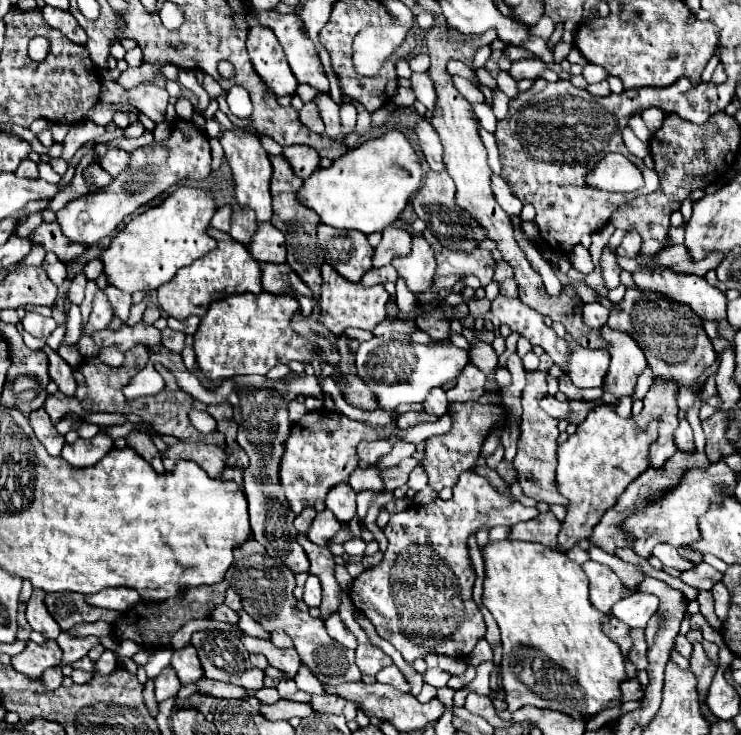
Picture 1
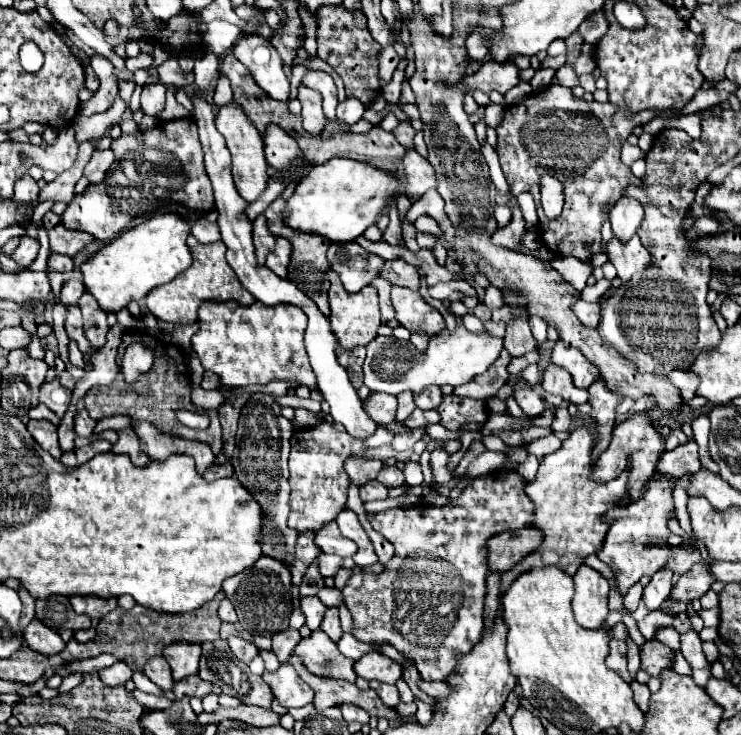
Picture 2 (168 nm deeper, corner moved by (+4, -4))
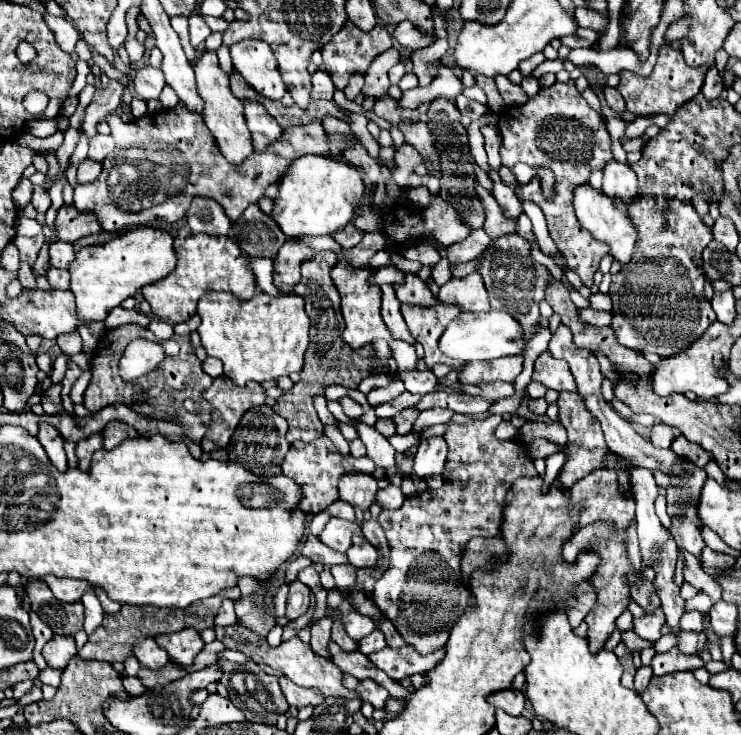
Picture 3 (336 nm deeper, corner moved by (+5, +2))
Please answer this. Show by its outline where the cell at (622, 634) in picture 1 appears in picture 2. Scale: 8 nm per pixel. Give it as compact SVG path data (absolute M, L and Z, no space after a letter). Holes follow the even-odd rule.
M613 639L609 645L611 645L611 653L609 653L609 657L607 657L607 667L609 667L611 671L615 671L617 675L621 675L627 683L631 683L633 677L631 677L629 671L627 671L627 657L625 657L627 647L625 647L625 641L615 641L615 639Z

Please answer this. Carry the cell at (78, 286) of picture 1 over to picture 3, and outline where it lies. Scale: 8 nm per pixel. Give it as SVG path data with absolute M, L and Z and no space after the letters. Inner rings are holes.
M52 267L52 269L48 271L46 279L50 281L50 285L52 285L54 289L68 289L68 287L70 287L70 273L64 271L64 269Z

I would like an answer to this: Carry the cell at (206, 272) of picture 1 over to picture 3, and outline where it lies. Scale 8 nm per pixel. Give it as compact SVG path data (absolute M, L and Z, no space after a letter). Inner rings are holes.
M182 227L174 239L174 251L178 257L174 273L162 281L156 281L154 285L142 287L142 297L150 303L154 317L172 325L182 323L196 313L198 299L208 291L228 291L238 299L252 299L256 295L254 275L234 239L206 233L194 235L188 227Z

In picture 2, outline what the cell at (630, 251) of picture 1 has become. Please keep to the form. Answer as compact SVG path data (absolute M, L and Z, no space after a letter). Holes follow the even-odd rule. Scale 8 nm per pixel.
M621 195L615 203L615 207L611 209L609 219L613 225L613 233L619 239L627 241L637 233L641 221L643 221L643 205L629 195Z

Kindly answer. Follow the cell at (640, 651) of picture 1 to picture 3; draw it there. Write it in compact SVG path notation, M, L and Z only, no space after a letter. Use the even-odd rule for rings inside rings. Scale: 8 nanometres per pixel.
M672 647L668 653L656 653L652 659L654 675L666 675L674 671L692 671L698 667L704 667L704 661L698 655L684 655L676 647Z

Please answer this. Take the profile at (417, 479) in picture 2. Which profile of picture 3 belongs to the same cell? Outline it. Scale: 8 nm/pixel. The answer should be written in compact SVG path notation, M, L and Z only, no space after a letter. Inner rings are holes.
M430 437L418 445L418 451L414 455L414 465L412 471L418 477L428 477L434 473L444 473L444 463L446 463L446 441L444 437Z

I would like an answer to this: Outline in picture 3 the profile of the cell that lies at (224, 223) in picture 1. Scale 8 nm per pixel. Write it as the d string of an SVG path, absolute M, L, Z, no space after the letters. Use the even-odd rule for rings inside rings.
M194 199L192 207L186 213L186 219L194 233L228 235L232 225L224 209L216 201L206 201L206 199Z

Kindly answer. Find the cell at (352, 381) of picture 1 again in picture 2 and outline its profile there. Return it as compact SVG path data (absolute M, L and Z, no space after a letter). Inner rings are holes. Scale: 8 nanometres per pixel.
M371 393L365 399L365 411L375 423L391 423L397 413L397 399L385 393Z

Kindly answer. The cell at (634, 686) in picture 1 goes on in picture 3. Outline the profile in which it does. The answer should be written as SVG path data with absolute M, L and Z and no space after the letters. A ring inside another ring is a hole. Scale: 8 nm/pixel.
M640 667L640 669L636 671L634 689L636 689L638 693L644 693L646 687L648 687L648 683L650 683L650 677L652 677L652 669L650 669L650 667Z

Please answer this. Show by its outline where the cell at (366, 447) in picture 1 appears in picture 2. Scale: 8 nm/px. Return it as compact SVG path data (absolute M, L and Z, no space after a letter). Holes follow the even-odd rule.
M347 459L345 463L345 471L347 471L347 477L353 485L361 487L373 479L377 479L377 473L381 471L383 463L377 461L377 459Z

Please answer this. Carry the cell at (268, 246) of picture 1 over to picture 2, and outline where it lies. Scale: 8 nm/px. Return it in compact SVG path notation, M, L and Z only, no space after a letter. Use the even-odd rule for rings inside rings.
M277 237L277 245L275 251L267 255L267 267L281 279L287 279L287 267L289 267L289 259L291 259L291 243L283 237Z

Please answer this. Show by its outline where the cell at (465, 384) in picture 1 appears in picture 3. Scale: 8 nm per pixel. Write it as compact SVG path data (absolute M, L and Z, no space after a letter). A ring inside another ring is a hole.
M504 357L498 361L472 361L464 365L458 379L462 385L480 385L480 383L494 383L494 381L508 381L514 383L514 379L522 373L522 361L524 357Z

